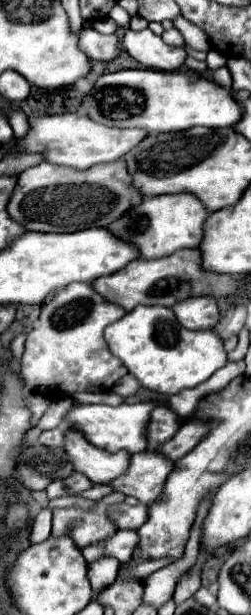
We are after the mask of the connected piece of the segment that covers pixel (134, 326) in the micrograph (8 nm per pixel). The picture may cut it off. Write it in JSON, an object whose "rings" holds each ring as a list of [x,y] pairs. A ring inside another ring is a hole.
{"rings":[[[139,305],[119,321],[105,329],[105,341],[109,351],[121,359],[131,375],[151,391],[175,395],[183,389],[195,387],[207,381],[217,369],[227,363],[223,341],[213,329],[189,331],[173,319],[173,309],[163,305]]]}

